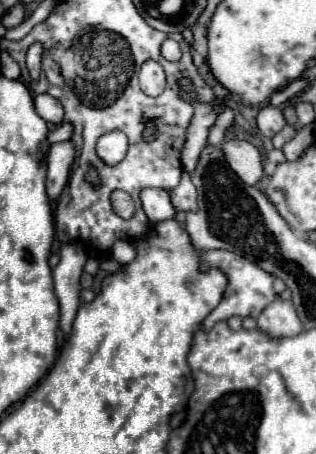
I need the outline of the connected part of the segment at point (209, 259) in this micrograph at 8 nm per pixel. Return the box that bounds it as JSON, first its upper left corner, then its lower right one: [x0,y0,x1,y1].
[200,250,276,330]

